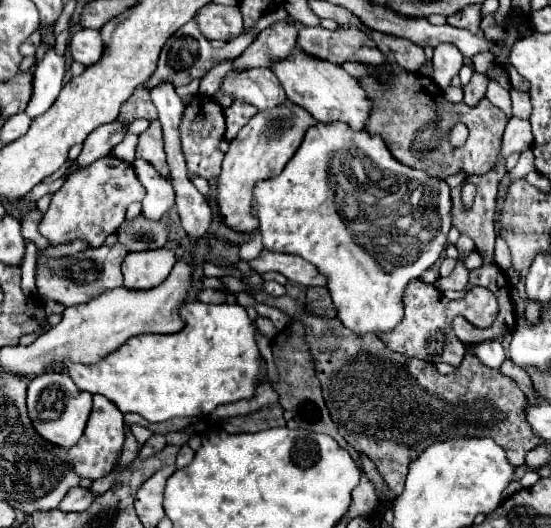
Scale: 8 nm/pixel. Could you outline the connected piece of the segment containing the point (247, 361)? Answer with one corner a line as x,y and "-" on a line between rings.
187,302
181,306
181,318
185,320
185,328
177,334
143,334
143,336
133,336
129,338
123,346
119,346
117,350
113,350
111,354
107,354
103,360
99,360
97,364
75,364
75,362
65,362
67,374
73,378
73,382
77,384
77,388
81,388
81,392
89,392
89,394
103,394
105,398
109,398
123,414
133,412
143,416
147,422
165,422
169,418
179,418
179,416
199,416
199,414
211,414
217,406
221,404
229,404
229,402
237,402
243,398
251,398
255,392
255,378
259,372
259,350
257,350
257,342
255,342
255,326
247,314
247,310
239,304
203,304
203,302

